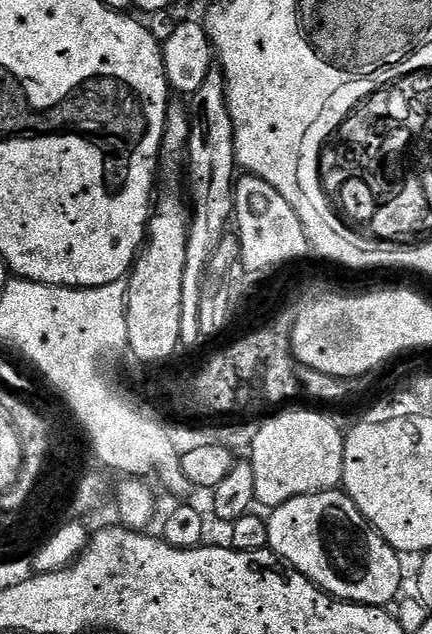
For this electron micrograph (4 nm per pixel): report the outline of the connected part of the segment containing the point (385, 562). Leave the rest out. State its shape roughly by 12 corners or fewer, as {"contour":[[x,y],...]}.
{"contour":[[342,490],[270,509],[270,551],[336,600],[387,606],[400,553]]}

